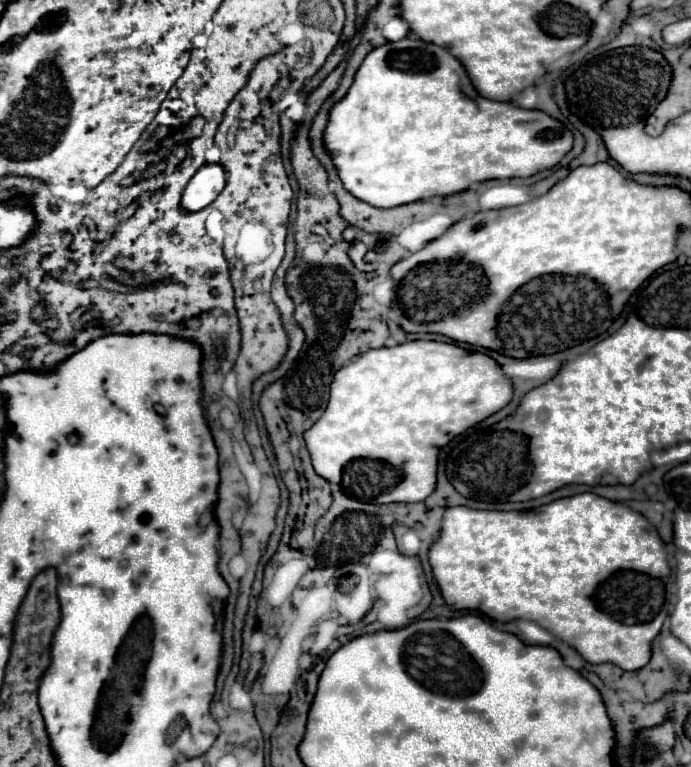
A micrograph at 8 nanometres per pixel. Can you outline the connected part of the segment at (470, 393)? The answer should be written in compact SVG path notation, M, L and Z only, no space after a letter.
M409 341L409 343L395 345L395 347L379 347L379 349L371 349L371 351L363 353L361 357L347 363L345 367L341 367L333 375L333 383L331 383L331 391L329 391L329 403L327 403L323 415L313 423L313 427L309 427L303 433L303 439L305 439L307 449L311 453L315 473L321 475L323 479L327 479L331 485L339 487L347 497L361 501L361 503L393 503L393 501L415 503L415 501L425 501L435 491L435 483L437 483L437 479L435 479L435 475L437 475L437 455L439 455L437 445L447 445L451 441L451 437L463 433L465 429L477 425L485 417L489 417L495 411L499 411L501 407L505 407L511 401L511 395L513 395L511 381L507 379L507 375L503 375L501 367L489 355L467 351L467 349L453 345L453 343L437 343L437 341Z

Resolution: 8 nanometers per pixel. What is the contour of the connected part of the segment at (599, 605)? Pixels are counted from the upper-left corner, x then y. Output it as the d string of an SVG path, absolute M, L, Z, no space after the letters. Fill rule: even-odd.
M581 493L581 495L557 499L553 503L545 503L531 511L479 511L471 507L449 507L443 515L443 529L439 537L433 541L433 545L429 547L429 565L445 603L453 611L459 611L459 609L481 611L495 621L511 621L511 619L535 621L539 627L547 629L551 635L571 645L589 663L615 663L627 671L641 669L643 665L647 665L651 657L651 641L657 637L665 619L661 615L663 603L665 603L663 579L669 577L669 565L667 565L667 553L663 551L661 537L657 535L655 527L647 519L643 527L643 515L631 511L627 505L603 499L595 493Z

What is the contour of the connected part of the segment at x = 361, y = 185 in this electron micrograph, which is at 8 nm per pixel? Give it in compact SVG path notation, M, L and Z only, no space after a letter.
M401 39L367 53L347 95L329 109L323 145L343 187L353 197L373 207L389 209L429 197L453 195L465 191L471 183L529 177L549 169L571 149L573 135L543 111L517 109L509 103L481 97L463 65L445 47L421 39Z

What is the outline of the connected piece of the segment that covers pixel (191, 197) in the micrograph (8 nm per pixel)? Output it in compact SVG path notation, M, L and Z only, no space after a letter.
M217 163L213 165L203 165L187 183L181 195L181 209L195 213L205 209L215 201L215 197L223 191L225 187L225 171Z

